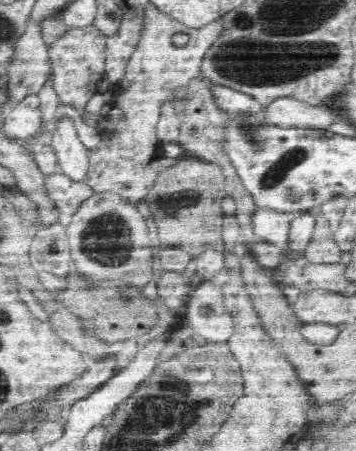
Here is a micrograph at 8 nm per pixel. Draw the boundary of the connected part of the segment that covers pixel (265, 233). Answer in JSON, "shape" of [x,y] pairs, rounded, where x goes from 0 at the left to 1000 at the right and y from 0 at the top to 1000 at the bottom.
{"shape":[[[730,461],[708,492],[713,492],[713,532],[747,532],[747,537],[770,537],[781,550],[809,554],[809,514],[815,514],[815,492],[831,483],[831,475],[820,470],[770,470],[770,466],[747,466]]]}

